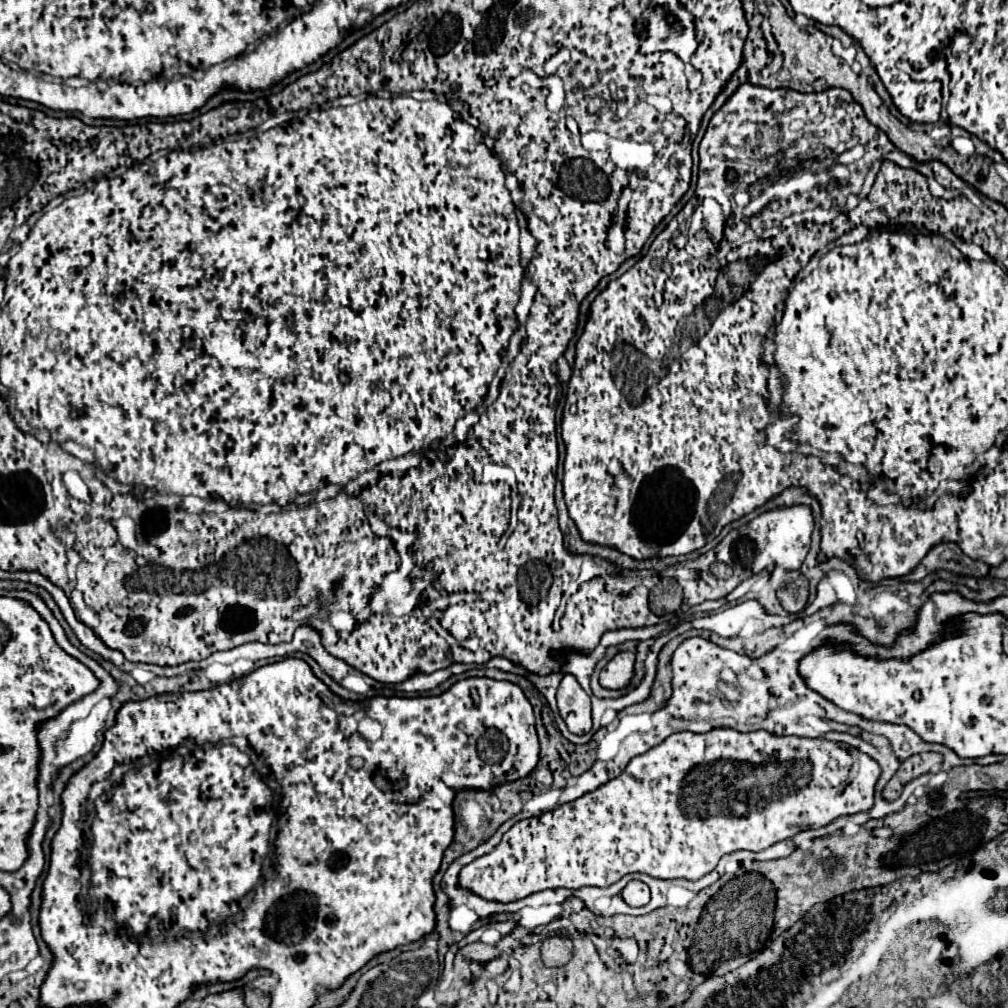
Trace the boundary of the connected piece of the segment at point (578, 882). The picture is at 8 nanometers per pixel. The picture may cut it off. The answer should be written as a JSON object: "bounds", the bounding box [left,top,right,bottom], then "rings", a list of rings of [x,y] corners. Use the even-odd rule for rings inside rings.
{"bounds":[459,728,881,902],"rings":[[[731,728],[705,734],[677,732],[661,742],[661,746],[633,758],[613,782],[511,826],[493,852],[475,858],[461,870],[459,886],[487,900],[513,902],[547,888],[577,890],[583,886],[611,886],[633,872],[661,880],[699,880],[729,852],[759,852],[805,828],[821,828],[839,816],[869,810],[879,774],[881,768],[871,756],[825,738],[777,738],[765,734],[765,730],[737,732]],[[737,800],[751,808],[729,808],[729,802],[737,804]]]}

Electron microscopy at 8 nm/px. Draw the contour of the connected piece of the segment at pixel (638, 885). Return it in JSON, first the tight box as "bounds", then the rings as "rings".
{"bounds":[621,880,649,906],"rings":[[[633,880],[627,884],[621,896],[625,898],[625,902],[629,902],[629,906],[645,906],[649,902],[649,888],[643,882]]]}

